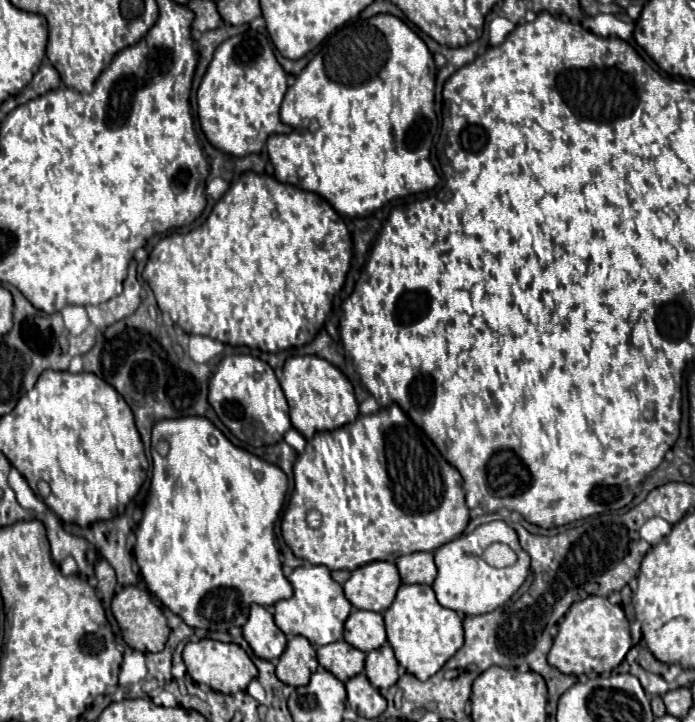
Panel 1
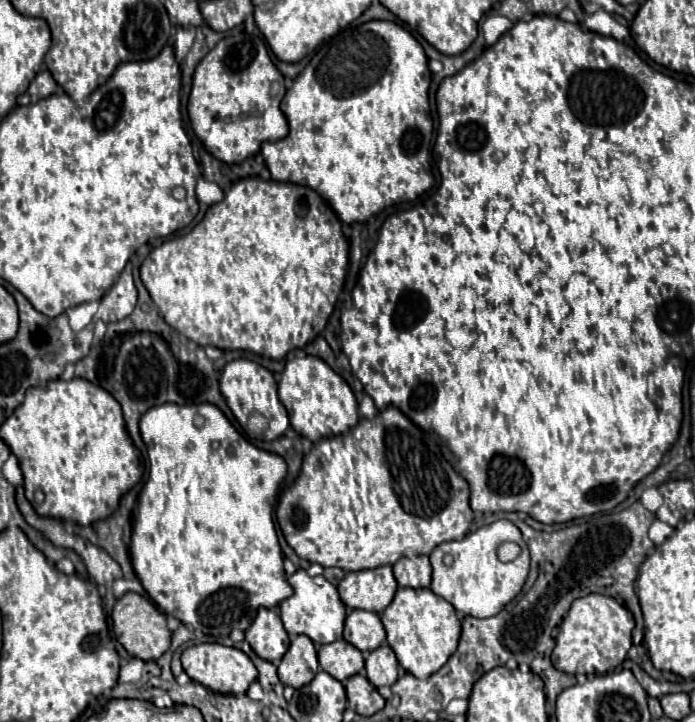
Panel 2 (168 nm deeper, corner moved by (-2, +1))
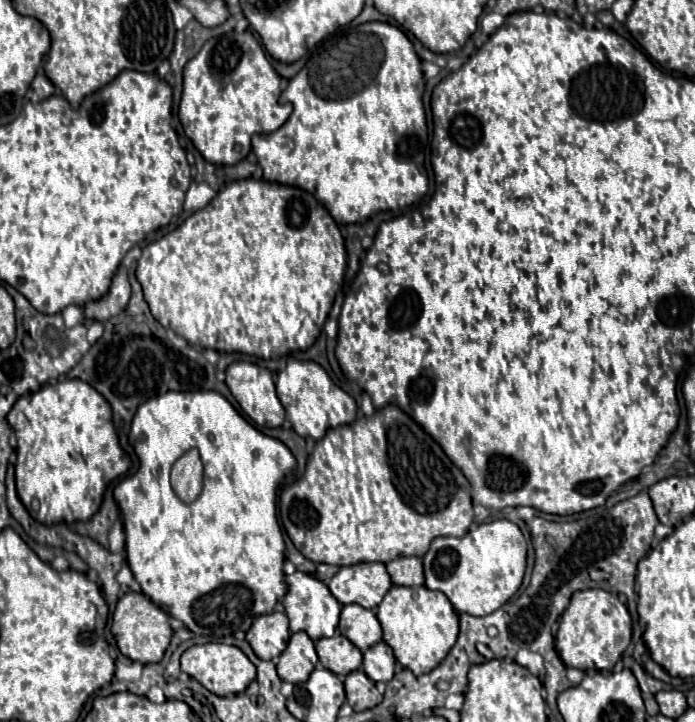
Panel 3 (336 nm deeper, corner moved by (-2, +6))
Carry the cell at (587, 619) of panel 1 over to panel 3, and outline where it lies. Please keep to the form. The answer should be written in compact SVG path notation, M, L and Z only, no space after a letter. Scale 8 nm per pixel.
M602 588L580 590L572 594L570 606L560 618L560 628L556 634L556 650L568 668L587 671L612 670L622 658L632 638L632 618L628 608L618 600L616 594Z

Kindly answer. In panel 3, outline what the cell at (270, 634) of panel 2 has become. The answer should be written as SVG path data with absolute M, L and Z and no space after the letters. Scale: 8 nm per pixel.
M282 612L258 616L246 632L246 640L250 642L254 654L262 660L276 660L284 652L288 638L288 618Z

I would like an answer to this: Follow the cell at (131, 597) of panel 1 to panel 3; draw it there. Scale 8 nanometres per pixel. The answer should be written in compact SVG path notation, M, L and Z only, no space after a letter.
M126 592L118 600L112 618L114 618L112 634L124 656L128 656L130 660L138 660L142 664L162 660L162 656L170 644L170 638L172 638L172 628L168 622L168 614L160 606L156 606L150 598L146 598L140 592Z

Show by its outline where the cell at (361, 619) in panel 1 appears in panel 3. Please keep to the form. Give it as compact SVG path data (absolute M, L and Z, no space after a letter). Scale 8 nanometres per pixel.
M348 604L340 614L340 632L362 652L382 640L382 626L372 610Z

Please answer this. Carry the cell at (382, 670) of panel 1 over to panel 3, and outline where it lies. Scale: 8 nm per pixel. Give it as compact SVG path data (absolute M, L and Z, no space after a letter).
M378 642L372 648L368 648L364 652L364 664L362 664L366 676L374 682L388 682L394 676L394 668L396 668L396 658L392 648L386 642Z

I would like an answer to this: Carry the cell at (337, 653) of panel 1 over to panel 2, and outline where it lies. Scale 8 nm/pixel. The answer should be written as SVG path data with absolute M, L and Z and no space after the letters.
M344 639L322 645L318 649L318 661L326 673L330 673L334 679L338 679L342 683L346 683L348 677L352 677L364 669L362 653Z

